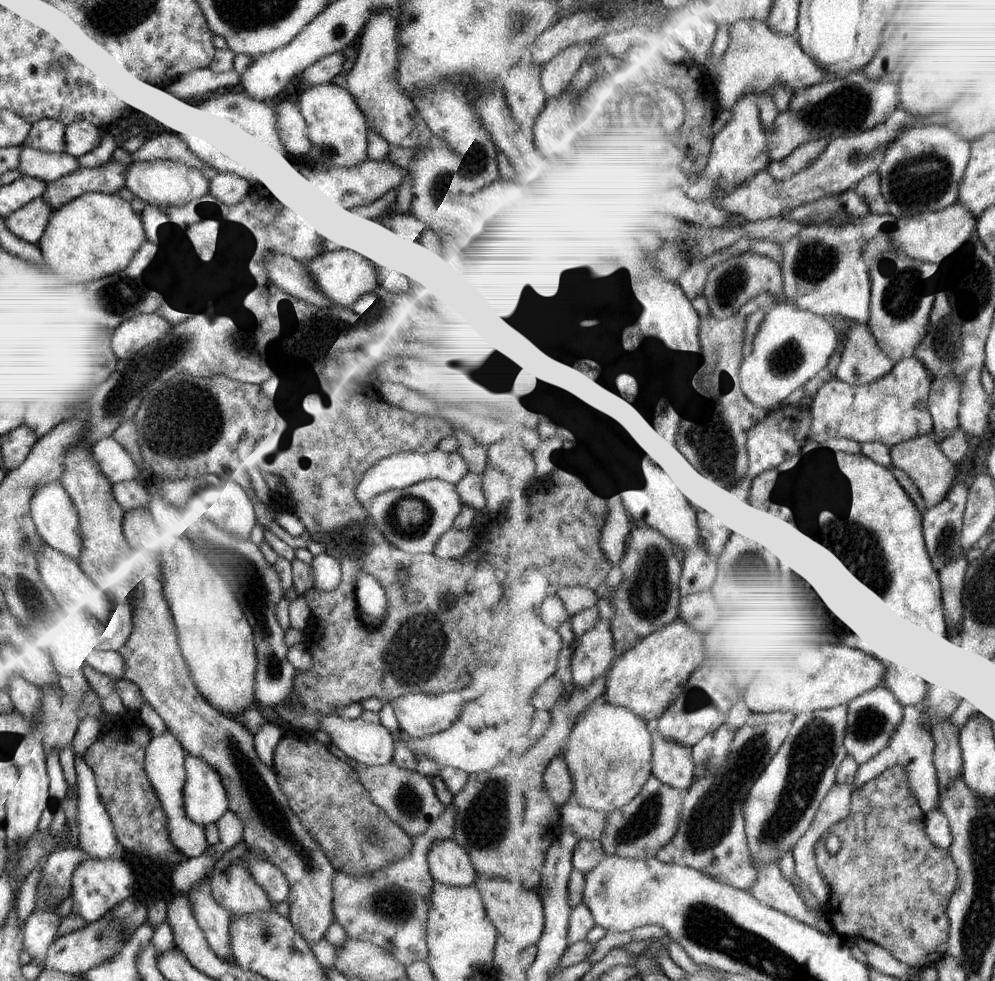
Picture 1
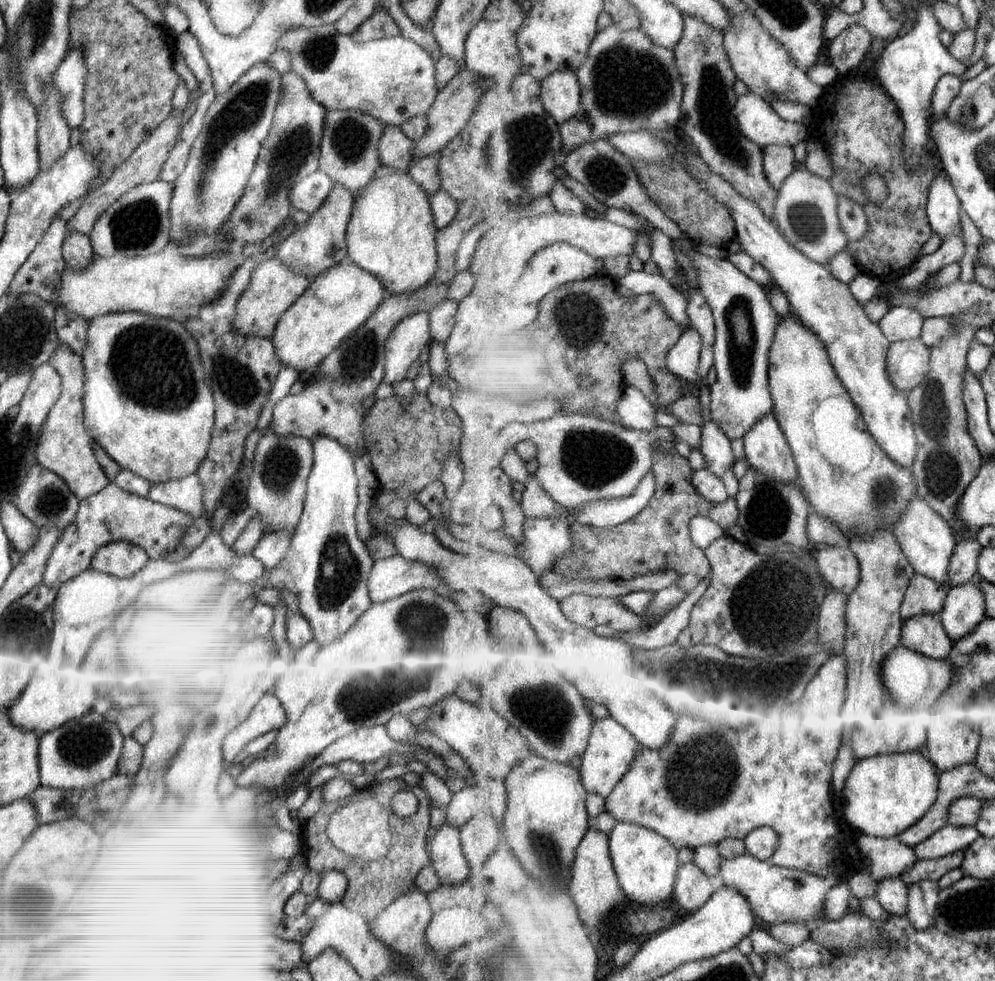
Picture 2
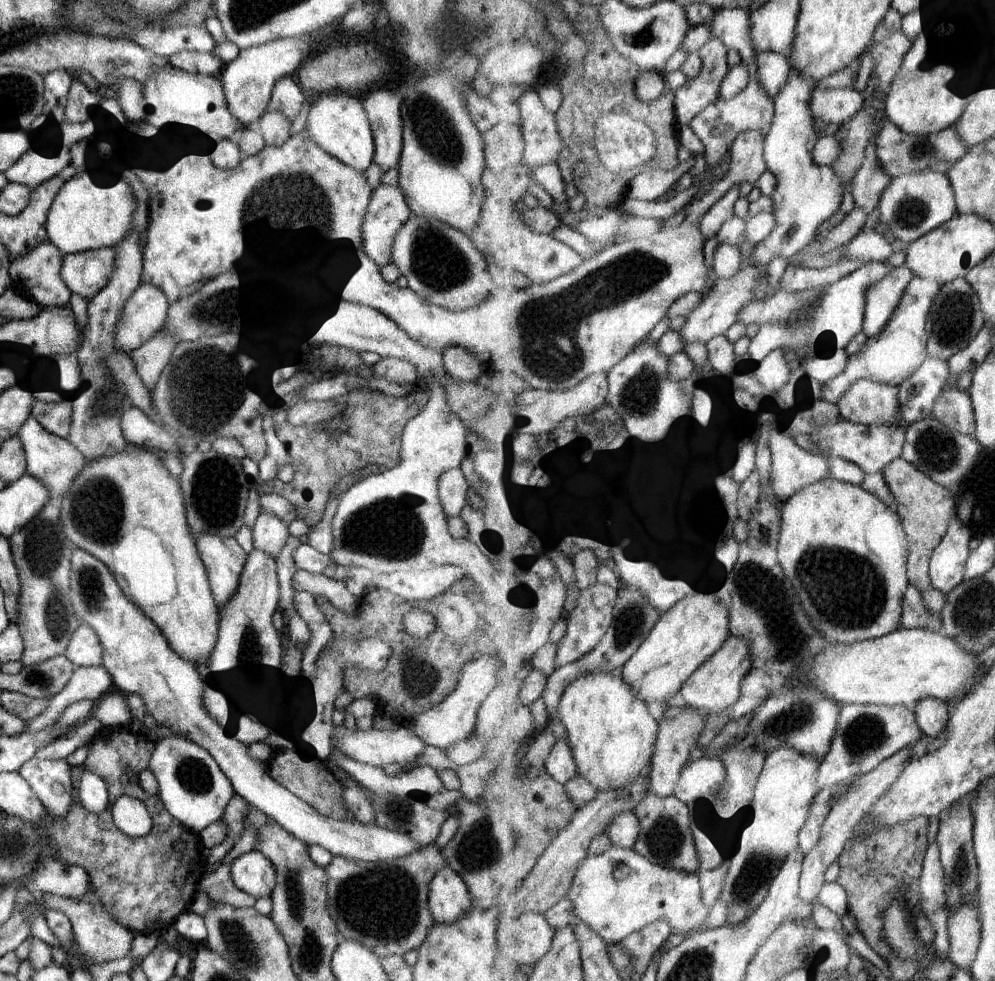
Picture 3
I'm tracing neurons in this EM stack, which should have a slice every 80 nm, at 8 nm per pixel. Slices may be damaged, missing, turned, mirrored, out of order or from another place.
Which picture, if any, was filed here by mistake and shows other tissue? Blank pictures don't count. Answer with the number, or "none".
none

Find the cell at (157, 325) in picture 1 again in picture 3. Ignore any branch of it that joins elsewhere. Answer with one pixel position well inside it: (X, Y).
(143, 316)

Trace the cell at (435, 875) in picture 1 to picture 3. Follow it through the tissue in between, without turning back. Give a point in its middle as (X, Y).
(448, 897)

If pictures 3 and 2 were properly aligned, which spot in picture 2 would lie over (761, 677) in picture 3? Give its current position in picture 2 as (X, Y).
(235, 288)

